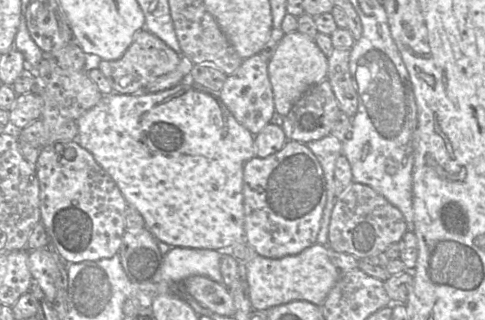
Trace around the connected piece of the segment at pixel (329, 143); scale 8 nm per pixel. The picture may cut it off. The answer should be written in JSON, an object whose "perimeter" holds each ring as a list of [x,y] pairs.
{"perimeter":[[[329,134],[322,139],[310,141],[306,145],[318,158],[326,179],[327,198],[317,236],[317,244],[328,245],[331,215],[338,198],[335,195],[334,171],[336,161],[342,154],[343,142]]]}

